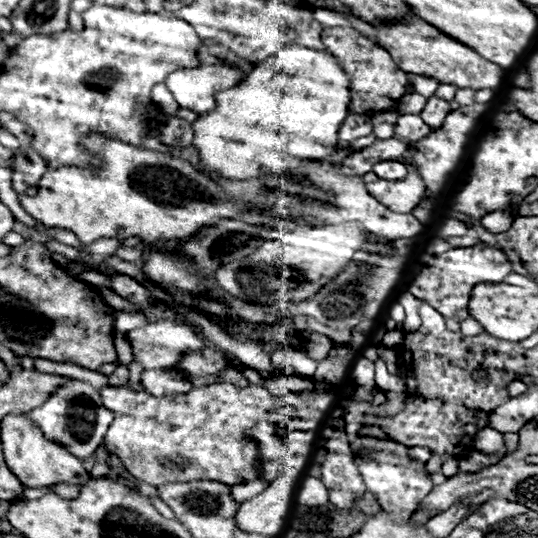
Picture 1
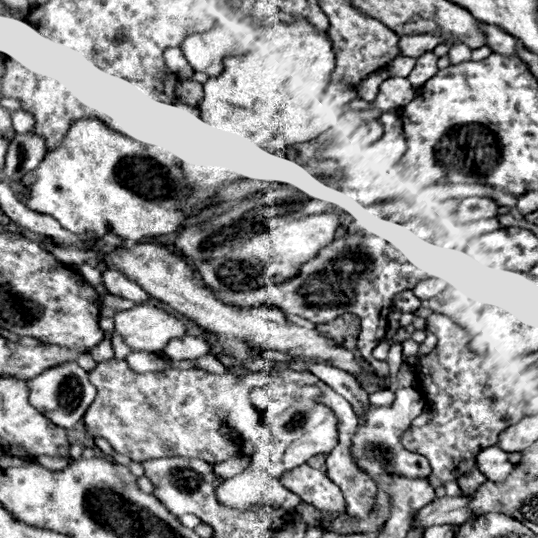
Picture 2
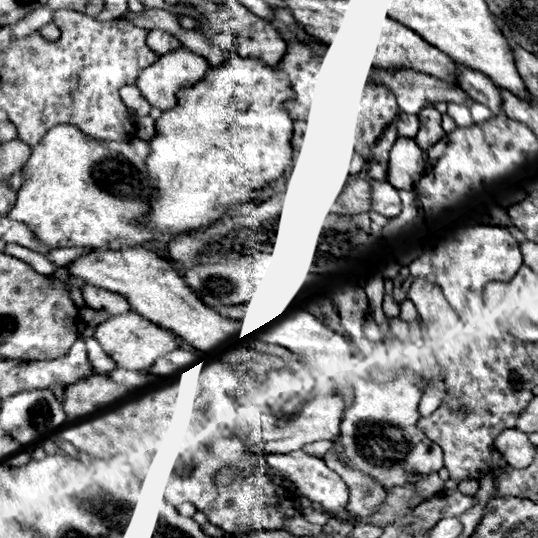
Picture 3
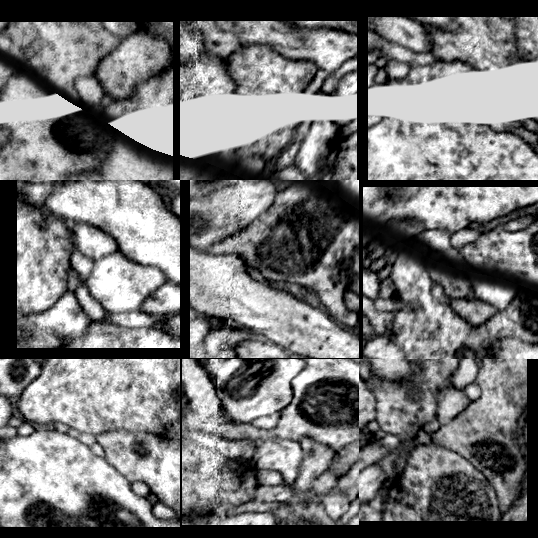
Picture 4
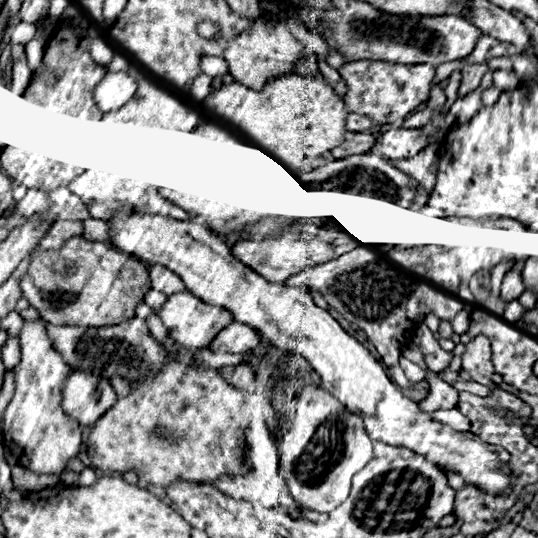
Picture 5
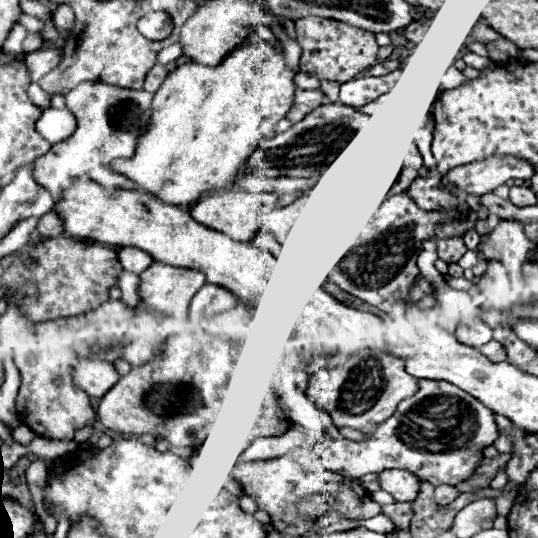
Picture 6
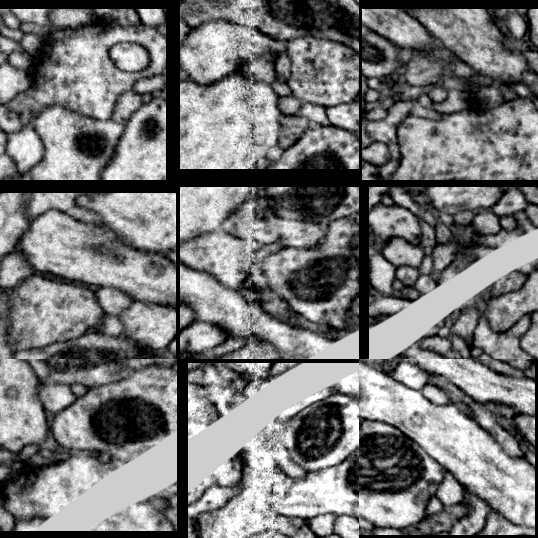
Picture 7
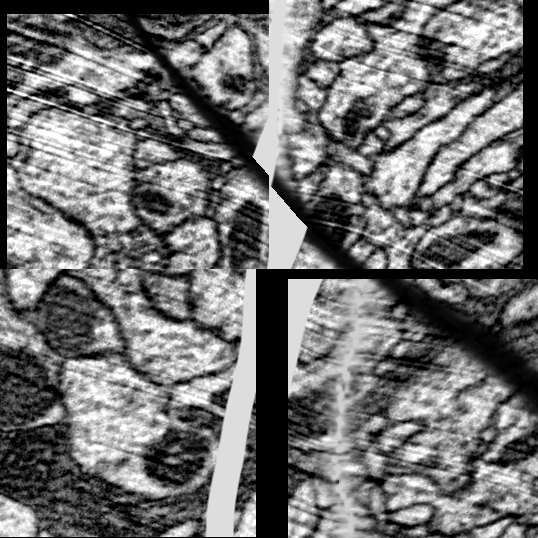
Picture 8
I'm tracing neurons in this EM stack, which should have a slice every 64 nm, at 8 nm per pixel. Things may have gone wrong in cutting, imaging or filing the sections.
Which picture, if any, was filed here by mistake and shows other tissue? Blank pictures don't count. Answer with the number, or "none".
8

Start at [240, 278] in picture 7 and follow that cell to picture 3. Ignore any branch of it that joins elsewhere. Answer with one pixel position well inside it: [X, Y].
[237, 282]

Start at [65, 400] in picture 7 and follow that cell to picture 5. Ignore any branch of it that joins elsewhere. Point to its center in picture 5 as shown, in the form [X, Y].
[89, 399]

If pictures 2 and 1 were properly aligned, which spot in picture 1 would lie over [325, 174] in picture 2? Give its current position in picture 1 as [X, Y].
[331, 202]

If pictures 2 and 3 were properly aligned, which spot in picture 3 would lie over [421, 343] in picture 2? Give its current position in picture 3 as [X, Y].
[408, 322]

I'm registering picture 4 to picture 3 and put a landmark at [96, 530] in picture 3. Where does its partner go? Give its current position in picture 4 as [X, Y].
[66, 506]

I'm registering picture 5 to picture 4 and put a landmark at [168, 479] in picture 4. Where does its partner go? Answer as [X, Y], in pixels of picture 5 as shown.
[229, 533]

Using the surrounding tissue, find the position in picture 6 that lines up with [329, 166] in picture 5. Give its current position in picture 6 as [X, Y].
[285, 129]

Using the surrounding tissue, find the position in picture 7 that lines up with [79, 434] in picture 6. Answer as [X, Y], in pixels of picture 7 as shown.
[29, 448]

